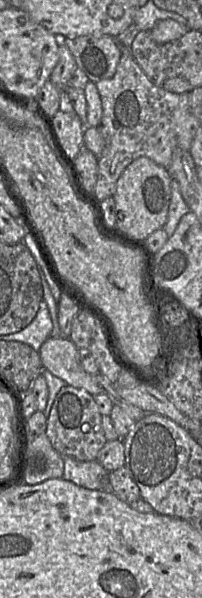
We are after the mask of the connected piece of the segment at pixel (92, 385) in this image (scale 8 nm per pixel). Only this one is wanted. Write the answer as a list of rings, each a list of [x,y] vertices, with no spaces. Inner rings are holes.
[[[49,337],[39,350],[43,368],[68,385],[83,388],[92,395],[107,395],[114,405],[120,406],[133,420],[142,419],[147,413],[121,397],[116,382],[110,382],[100,372],[90,374],[85,371],[78,350],[69,337]]]

